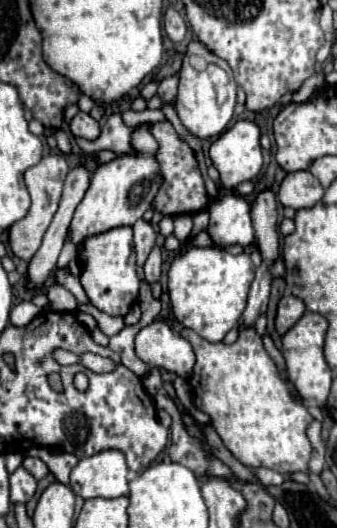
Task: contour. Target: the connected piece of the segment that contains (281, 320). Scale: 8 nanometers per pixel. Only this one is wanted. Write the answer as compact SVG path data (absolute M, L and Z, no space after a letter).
M283 295L277 305L277 317L275 317L275 329L279 335L285 335L305 313L305 305L301 299L293 295Z

